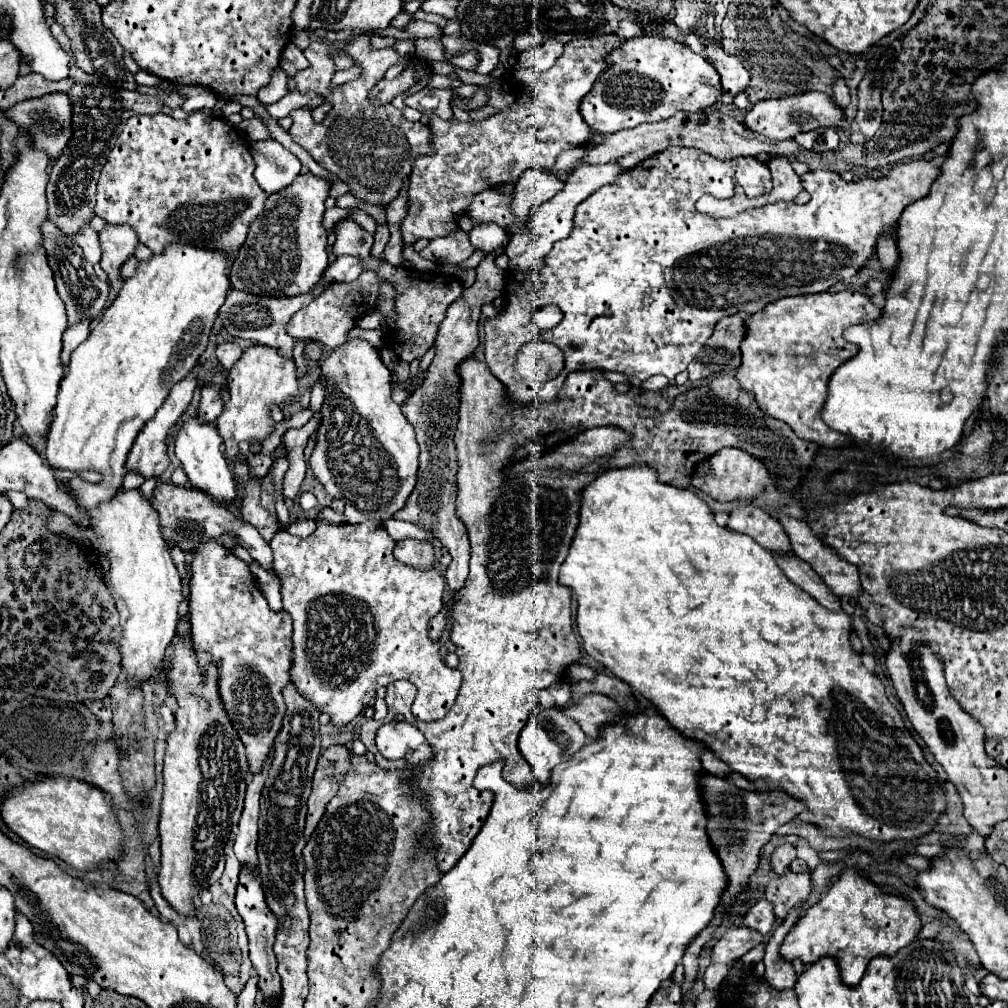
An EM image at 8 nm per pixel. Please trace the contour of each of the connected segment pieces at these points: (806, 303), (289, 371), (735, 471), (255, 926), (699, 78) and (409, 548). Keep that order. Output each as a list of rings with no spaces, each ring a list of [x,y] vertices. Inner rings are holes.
[[[852,290],[776,300],[764,312],[756,312],[746,320],[746,336],[740,344],[742,364],[736,370],[736,380],[742,390],[756,398],[766,414],[786,422],[796,436],[828,448],[850,446],[850,438],[830,430],[822,422],[820,408],[826,398],[830,374],[858,352],[854,344],[842,338],[844,328],[848,324],[876,320],[878,316],[880,308],[868,296]]]
[[[256,344],[256,346],[248,348],[242,354],[242,358],[230,368],[230,372],[228,372],[228,392],[230,392],[230,398],[228,398],[228,402],[224,402],[224,412],[218,416],[216,426],[218,426],[218,432],[224,440],[224,454],[230,462],[230,466],[232,466],[232,474],[236,478],[238,496],[236,496],[236,500],[230,500],[224,506],[228,510],[232,510],[238,518],[242,518],[240,506],[242,506],[242,500],[246,496],[246,492],[242,488],[242,482],[248,482],[248,480],[262,482],[262,478],[252,476],[248,458],[242,454],[238,444],[242,440],[248,440],[250,446],[262,446],[264,440],[274,432],[276,422],[272,420],[270,410],[274,406],[284,406],[284,404],[294,400],[294,396],[298,392],[296,364],[294,364],[294,360],[288,360],[282,354],[278,354],[276,348]],[[240,456],[244,456],[244,460]]]
[[[722,448],[720,452],[712,454],[708,458],[708,462],[712,466],[710,476],[692,478],[692,484],[720,502],[724,502],[724,500],[750,500],[750,498],[758,496],[760,492],[764,492],[764,488],[768,484],[772,484],[772,476],[770,476],[768,468],[764,468],[764,464],[760,464],[760,460],[756,460],[754,456],[748,456],[748,452],[744,452],[742,448]]]
[[[242,868],[240,872],[240,882],[238,882],[238,888],[236,888],[236,908],[238,908],[238,914],[242,916],[244,924],[246,924],[246,934],[248,934],[248,940],[250,940],[250,960],[258,972],[258,986],[260,990],[264,992],[264,996],[268,1000],[280,996],[280,976],[278,976],[278,970],[276,970],[276,954],[272,952],[272,944],[274,944],[274,938],[276,938],[276,932],[278,932],[278,918],[274,916],[274,912],[270,912],[268,904],[266,904],[266,898],[264,898],[264,890],[262,890],[262,884],[260,884],[260,876],[258,872],[248,872],[248,868]]]
[[[652,34],[628,38],[606,56],[606,62],[608,68],[598,76],[592,92],[586,94],[580,104],[586,124],[600,134],[626,130],[644,122],[658,122],[670,118],[678,110],[702,112],[722,96],[716,68],[694,54],[686,44],[670,38]]]
[[[420,540],[396,542],[394,558],[400,564],[408,564],[408,566],[418,568],[418,570],[432,570],[438,564],[432,544],[430,542],[420,542]]]

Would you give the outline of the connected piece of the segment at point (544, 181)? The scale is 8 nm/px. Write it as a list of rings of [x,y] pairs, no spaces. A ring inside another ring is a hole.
[[[534,168],[526,170],[516,182],[516,192],[512,200],[514,214],[520,220],[528,220],[528,212],[560,192],[560,186],[564,186],[562,180],[552,172],[538,172]]]

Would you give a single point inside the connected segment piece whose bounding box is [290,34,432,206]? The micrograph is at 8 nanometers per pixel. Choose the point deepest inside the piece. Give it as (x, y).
(372, 148)

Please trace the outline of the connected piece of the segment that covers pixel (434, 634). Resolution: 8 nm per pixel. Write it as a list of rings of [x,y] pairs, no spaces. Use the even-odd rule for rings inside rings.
[[[442,608],[432,620],[430,620],[430,638],[438,640],[442,632],[448,628],[448,618],[450,618],[450,608]]]

